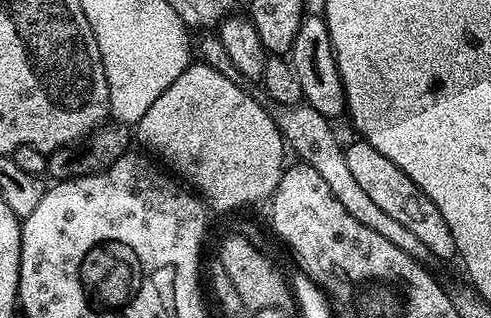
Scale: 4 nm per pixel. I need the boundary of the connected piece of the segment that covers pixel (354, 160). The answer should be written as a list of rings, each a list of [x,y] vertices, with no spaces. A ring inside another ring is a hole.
[[[355,138],[351,145],[345,148],[345,163],[349,166],[353,179],[361,186],[361,189],[377,204],[389,218],[396,222],[401,222],[405,229],[417,236],[418,241],[422,241],[432,255],[438,260],[447,260],[450,256],[456,255],[455,243],[453,242],[453,230],[449,230],[449,222],[441,218],[441,210],[419,187],[401,166],[397,166],[381,154],[367,140]]]

